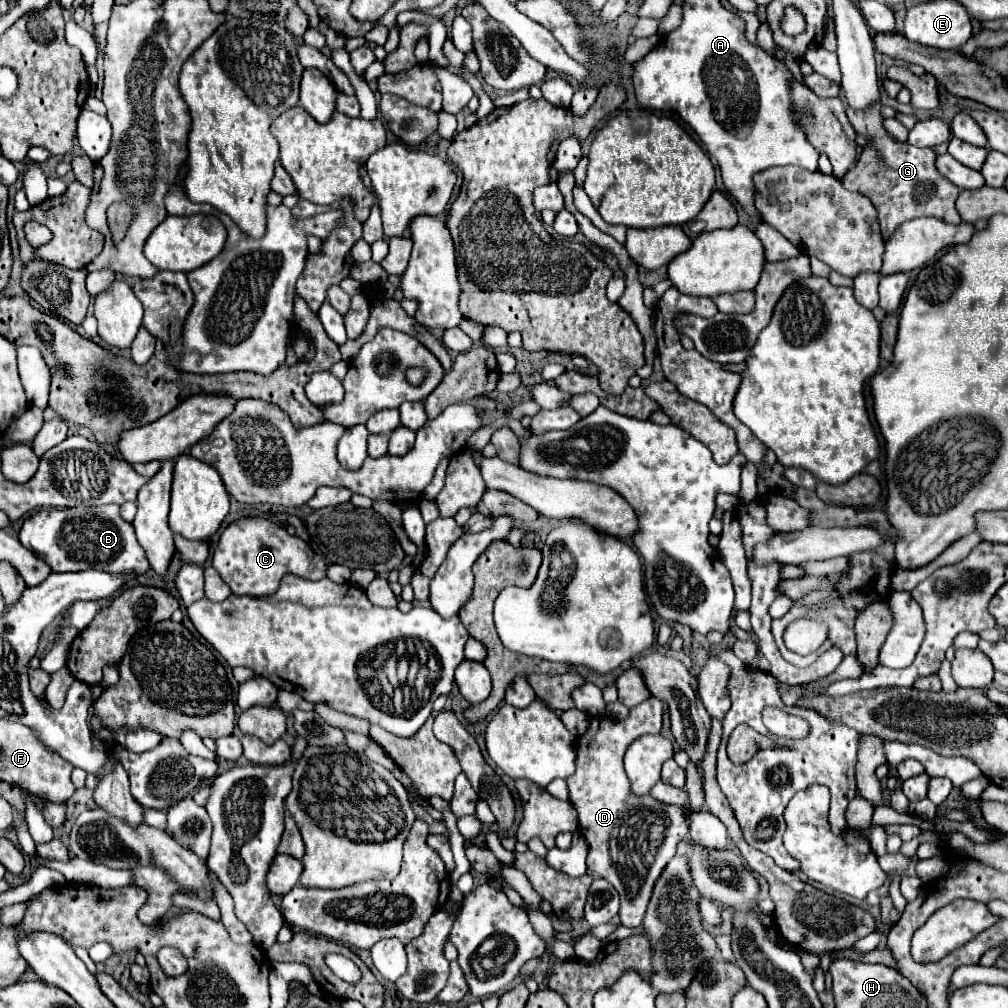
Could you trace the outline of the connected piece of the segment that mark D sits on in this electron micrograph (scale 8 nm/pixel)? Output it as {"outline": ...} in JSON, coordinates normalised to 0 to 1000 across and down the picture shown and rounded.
{"outline":[[[651,691],[641,693],[639,697],[625,703],[625,709],[621,713],[609,713],[605,709],[587,711],[583,725],[573,733],[573,749],[571,749],[571,767],[562,773],[563,777],[563,793],[573,805],[573,818],[575,826],[583,834],[583,852],[581,858],[587,866],[595,868],[597,872],[605,874],[609,882],[615,888],[615,916],[621,920],[635,920],[639,914],[641,898],[645,894],[645,886],[649,882],[649,874],[657,868],[657,862],[661,860],[661,854],[669,850],[671,838],[677,834],[677,830],[685,828],[681,807],[679,803],[673,803],[673,799],[657,799],[655,795],[649,795],[649,791],[633,791],[631,787],[625,787],[625,775],[619,767],[619,745],[621,741],[641,727],[655,727],[657,723],[657,695]]]}

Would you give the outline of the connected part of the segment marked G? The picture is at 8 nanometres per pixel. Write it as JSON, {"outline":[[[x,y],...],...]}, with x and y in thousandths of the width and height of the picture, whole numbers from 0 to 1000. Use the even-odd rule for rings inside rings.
{"outline":[[[839,106],[839,113],[845,126],[851,132],[859,132],[867,142],[861,148],[857,148],[853,158],[841,168],[841,172],[835,178],[835,184],[841,189],[851,189],[865,199],[873,215],[873,229],[877,237],[881,237],[897,219],[909,217],[909,215],[927,213],[946,223],[954,219],[946,205],[948,195],[952,193],[952,188],[944,180],[935,176],[935,172],[931,172],[929,168],[931,154],[927,148],[913,148],[903,142],[897,142],[897,144],[889,142],[876,126],[873,108],[861,108],[855,112]]]}

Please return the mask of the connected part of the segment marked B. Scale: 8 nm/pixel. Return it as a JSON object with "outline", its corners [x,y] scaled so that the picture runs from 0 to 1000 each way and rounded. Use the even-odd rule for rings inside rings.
{"outline":[[[95,501],[95,503],[73,503],[73,505],[40,505],[34,511],[24,515],[20,529],[18,529],[18,535],[26,545],[30,545],[38,553],[42,553],[56,568],[85,566],[85,564],[93,563],[93,564],[105,566],[105,568],[135,566],[137,570],[141,570],[149,564],[143,545],[135,537],[133,523],[131,523],[131,519],[127,519],[119,513],[117,501]]]}

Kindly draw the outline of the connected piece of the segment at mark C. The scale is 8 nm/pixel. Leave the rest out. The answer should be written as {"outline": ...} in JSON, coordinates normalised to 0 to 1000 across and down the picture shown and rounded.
{"outline":[[[262,513],[238,515],[226,521],[210,551],[210,561],[232,590],[248,592],[264,592],[276,586],[282,570],[294,570],[306,576],[317,576],[323,572],[323,559],[317,551],[313,551],[298,533],[286,531],[280,521]]]}

